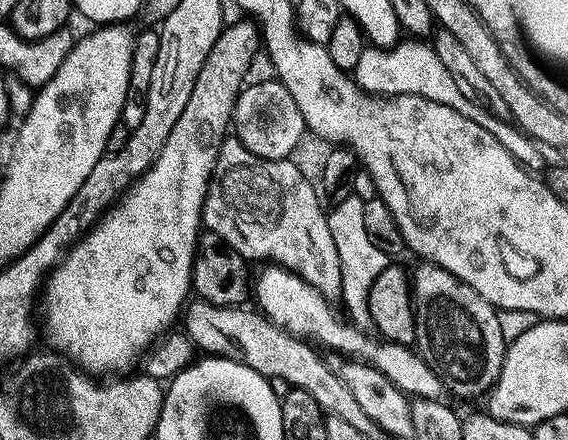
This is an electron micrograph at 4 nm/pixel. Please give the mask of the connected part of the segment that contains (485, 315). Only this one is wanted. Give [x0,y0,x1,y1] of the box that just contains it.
[413,264,509,401]

